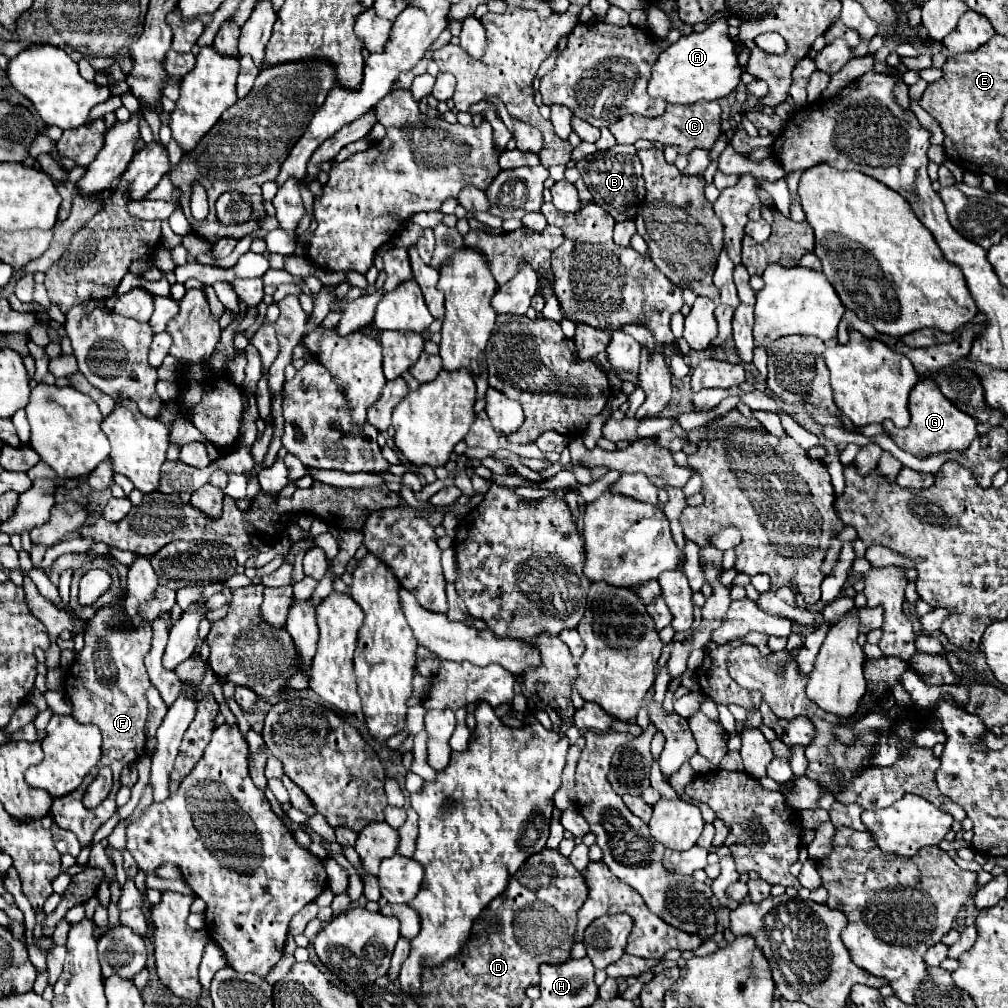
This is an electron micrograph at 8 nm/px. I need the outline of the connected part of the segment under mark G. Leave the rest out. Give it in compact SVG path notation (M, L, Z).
M921 379L909 397L909 411L911 411L911 425L899 429L895 425L885 425L889 437L907 453L915 457L923 457L927 453L941 453L941 451L965 451L971 441L979 435L977 421L957 409L937 387L933 379Z

